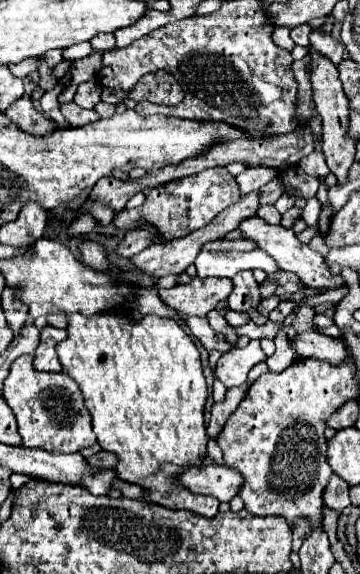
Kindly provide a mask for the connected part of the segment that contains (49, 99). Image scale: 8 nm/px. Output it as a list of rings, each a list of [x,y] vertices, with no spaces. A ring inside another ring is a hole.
[[[57,84],[53,90],[47,90],[45,94],[43,94],[43,98],[41,98],[41,110],[49,116],[49,118],[53,118],[61,128],[65,128],[65,126],[69,126],[67,124],[67,120],[61,116],[61,112],[59,112],[59,102],[57,102],[57,96],[63,92],[63,88]]]

